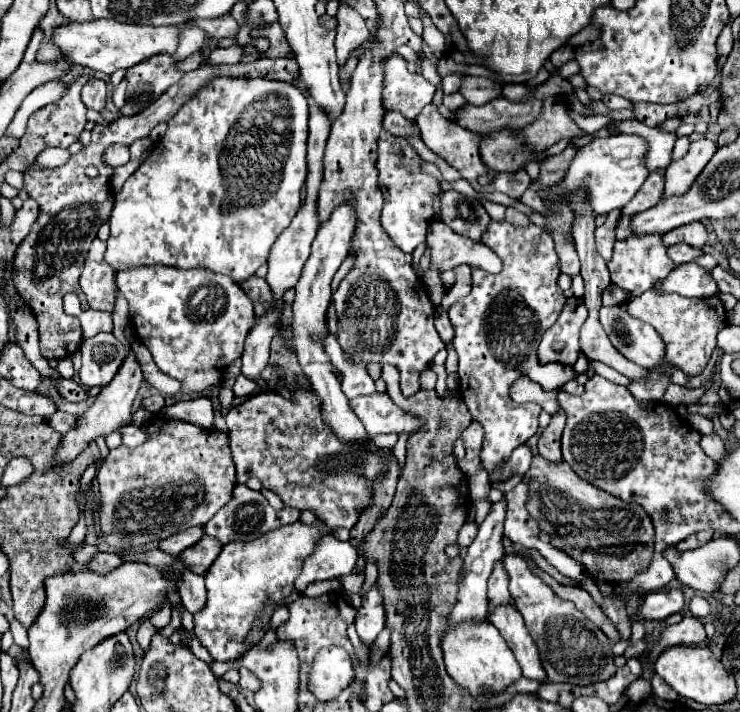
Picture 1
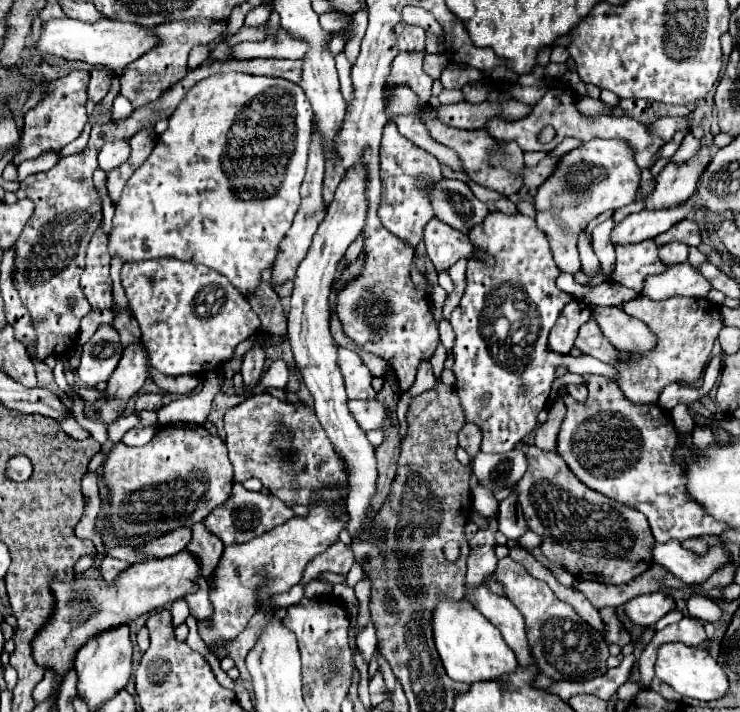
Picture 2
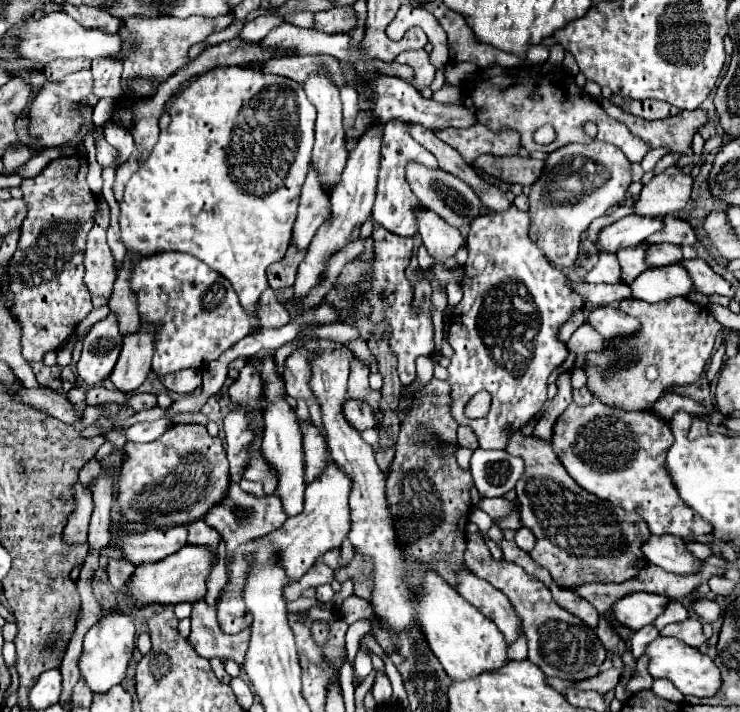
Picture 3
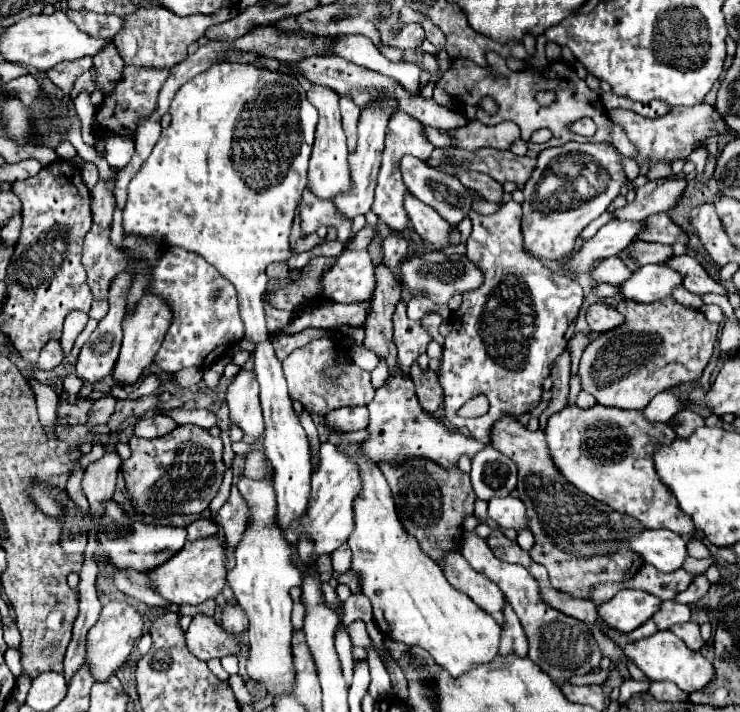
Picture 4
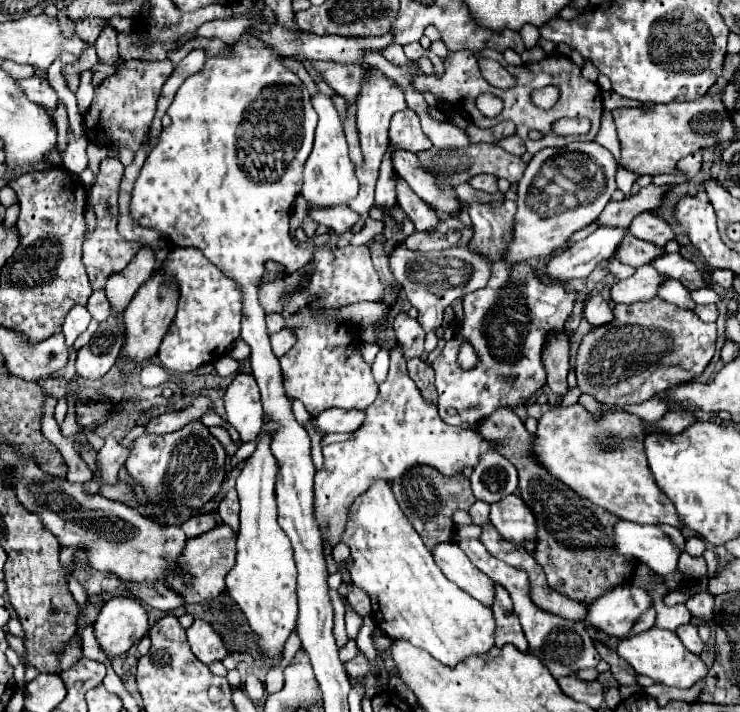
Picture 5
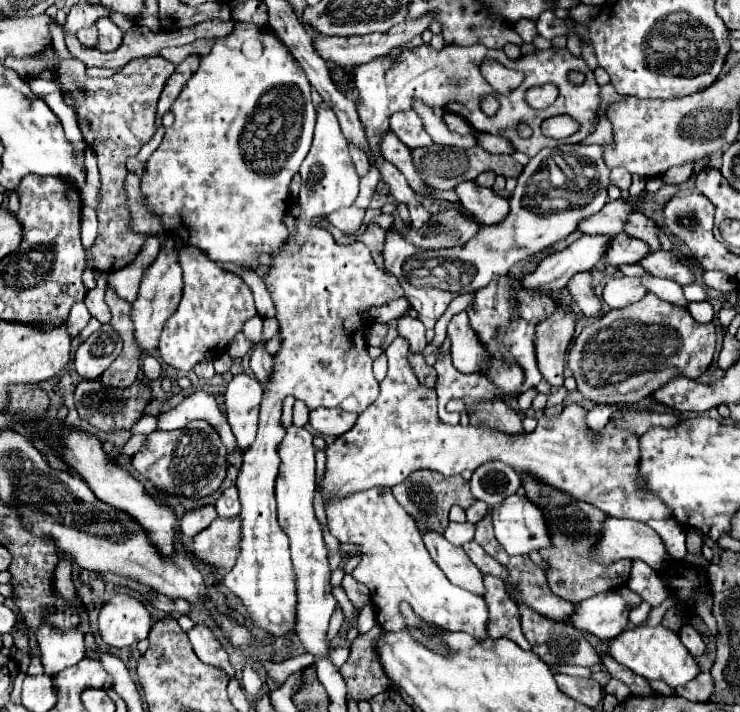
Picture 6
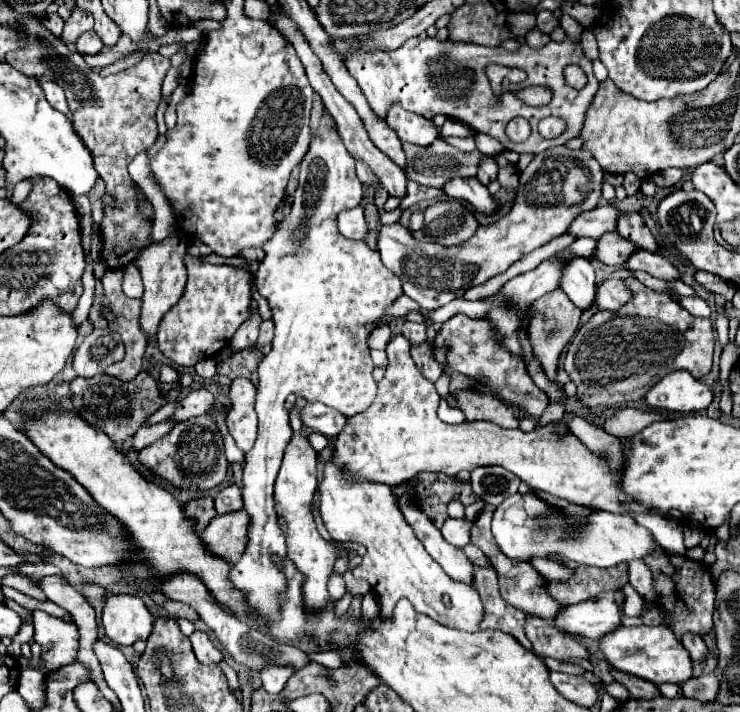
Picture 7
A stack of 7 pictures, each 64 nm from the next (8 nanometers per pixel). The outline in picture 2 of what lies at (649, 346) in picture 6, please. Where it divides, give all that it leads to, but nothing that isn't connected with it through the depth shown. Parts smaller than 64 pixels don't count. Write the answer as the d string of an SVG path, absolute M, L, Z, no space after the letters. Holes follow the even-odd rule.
M636 296L626 302L624 312L646 322L646 326L658 336L656 348L644 360L628 360L628 366L616 368L620 378L618 384L628 400L634 404L656 404L662 390L672 382L694 382L702 376L714 340L722 330L720 304L706 298L668 298L668 300L648 300L646 296Z

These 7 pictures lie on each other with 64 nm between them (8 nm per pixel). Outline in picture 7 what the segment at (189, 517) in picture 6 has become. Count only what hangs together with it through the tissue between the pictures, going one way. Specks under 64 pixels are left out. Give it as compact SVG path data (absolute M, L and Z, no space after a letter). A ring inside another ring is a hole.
M212 498L192 500L192 502L188 502L184 514L188 514L190 520L194 520L194 530L202 532L210 524L210 520L216 516L214 502L212 502Z

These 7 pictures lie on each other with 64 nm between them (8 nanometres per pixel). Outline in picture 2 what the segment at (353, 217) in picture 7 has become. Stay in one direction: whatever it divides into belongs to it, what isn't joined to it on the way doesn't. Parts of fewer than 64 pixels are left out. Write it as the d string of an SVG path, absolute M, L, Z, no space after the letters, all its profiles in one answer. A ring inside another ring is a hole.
M316 116L312 120L312 148L310 148L310 154L308 154L308 170L306 170L306 176L304 176L304 182L302 182L302 204L294 216L294 222L292 222L292 228L286 232L284 240L280 242L280 252L276 254L276 260L272 264L272 282L274 284L284 284L288 280L294 280L296 276L296 268L300 264L300 260L304 260L308 248L310 248L310 242L312 242L312 236L316 234L316 228L318 224L324 220L326 216L326 208L324 208L324 200L322 200L322 178L324 178L324 152L322 152L322 140L320 140L320 132L316 128Z

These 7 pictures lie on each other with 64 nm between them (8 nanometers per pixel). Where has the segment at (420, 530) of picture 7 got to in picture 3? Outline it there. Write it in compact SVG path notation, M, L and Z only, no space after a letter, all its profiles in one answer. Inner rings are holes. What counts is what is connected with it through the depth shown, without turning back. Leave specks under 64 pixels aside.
M468 570L460 572L458 578L458 594L466 598L470 604L474 604L486 618L490 618L504 634L506 642L512 644L512 640L516 640L516 636L520 636L522 632L522 620L512 608L512 604L506 600L506 596Z

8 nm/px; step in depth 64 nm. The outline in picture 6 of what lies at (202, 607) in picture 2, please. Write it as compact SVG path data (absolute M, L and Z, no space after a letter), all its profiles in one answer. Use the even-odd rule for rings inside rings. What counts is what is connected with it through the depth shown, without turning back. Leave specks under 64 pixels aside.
M196 624L190 632L188 632L190 644L196 652L196 656L210 666L226 666L228 664L228 654L224 652L224 648L220 646L220 642L216 640L216 636L212 634L212 630L204 624Z

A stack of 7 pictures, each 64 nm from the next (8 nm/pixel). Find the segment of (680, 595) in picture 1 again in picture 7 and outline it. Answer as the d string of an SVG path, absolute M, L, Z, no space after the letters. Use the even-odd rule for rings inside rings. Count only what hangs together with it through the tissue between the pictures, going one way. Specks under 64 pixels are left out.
M622 590L602 592L580 604L566 606L554 618L554 624L556 628L568 634L598 640L622 624L622 614L624 614L622 606L624 606Z

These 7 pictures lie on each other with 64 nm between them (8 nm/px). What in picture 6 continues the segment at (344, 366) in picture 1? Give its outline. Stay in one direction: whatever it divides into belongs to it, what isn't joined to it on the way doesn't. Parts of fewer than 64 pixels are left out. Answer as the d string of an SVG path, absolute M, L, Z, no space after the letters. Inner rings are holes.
M400 336L388 346L386 350L388 356L388 374L380 384L380 396L372 406L368 406L360 418L356 420L354 428L336 438L326 446L326 472L324 478L320 480L320 492L324 498L324 506L330 504L332 498L346 498L350 494L368 490L372 486L396 486L402 480L406 480L412 472L416 470L434 470L444 476L454 476L460 474L462 470L476 470L478 466L492 462L492 460L502 460L510 466L516 468L516 472L526 472L530 476L536 476L548 486L560 488L566 494L574 496L576 500L588 502L606 514L614 518L632 518L640 522L648 522L650 518L658 520L668 520L672 518L672 510L656 496L650 492L644 492L636 484L636 464L640 464L640 436L618 428L614 422L608 422L602 430L594 432L594 438L588 438L586 430L586 408L580 404L570 404L566 406L560 416L538 418L538 426L530 434L520 434L520 436L510 436L502 434L496 430L488 428L476 428L476 426L450 426L444 424L438 418L436 412L436 392L432 388L422 386L416 376L412 374L412 368L408 364L408 342L404 342Z

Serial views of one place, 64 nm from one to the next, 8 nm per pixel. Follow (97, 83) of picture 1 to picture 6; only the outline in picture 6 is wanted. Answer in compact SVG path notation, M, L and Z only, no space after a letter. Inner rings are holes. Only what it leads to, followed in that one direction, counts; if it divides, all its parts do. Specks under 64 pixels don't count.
M100 18L96 22L98 26L98 44L96 48L100 52L112 52L122 44L122 30L110 20L110 18Z

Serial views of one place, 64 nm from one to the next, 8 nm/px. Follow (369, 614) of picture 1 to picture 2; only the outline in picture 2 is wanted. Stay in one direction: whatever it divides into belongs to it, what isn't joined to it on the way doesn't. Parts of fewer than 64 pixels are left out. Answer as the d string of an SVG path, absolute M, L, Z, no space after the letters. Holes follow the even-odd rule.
M370 620L364 628L360 628L358 638L356 638L356 644L358 644L358 648L362 650L364 658L370 660L372 654L374 654L374 650L376 650L376 628L374 628L372 620Z

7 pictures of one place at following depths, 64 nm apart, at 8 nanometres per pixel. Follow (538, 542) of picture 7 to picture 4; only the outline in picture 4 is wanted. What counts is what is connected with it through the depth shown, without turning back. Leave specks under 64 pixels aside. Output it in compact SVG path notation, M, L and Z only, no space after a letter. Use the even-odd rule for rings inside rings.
M496 498L488 502L488 516L500 526L500 528L514 528L522 530L528 528L528 516L526 508L518 498ZM644 530L630 538L630 546L660 572L680 570L688 556L684 538L670 530Z

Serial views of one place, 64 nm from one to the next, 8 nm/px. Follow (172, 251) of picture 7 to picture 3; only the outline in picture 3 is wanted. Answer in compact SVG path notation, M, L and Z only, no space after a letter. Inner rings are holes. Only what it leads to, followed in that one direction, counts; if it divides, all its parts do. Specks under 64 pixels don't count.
M140 326L138 334L128 334L116 368L112 370L112 384L122 394L130 394L142 386L150 372L150 362L154 354L154 328Z

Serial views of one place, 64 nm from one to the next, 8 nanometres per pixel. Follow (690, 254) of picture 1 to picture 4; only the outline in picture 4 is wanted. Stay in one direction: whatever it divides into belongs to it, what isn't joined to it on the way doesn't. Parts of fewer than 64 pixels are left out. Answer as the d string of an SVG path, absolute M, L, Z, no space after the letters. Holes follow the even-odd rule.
M636 240L634 244L628 246L634 260L644 266L644 264L664 264L666 260L670 260L674 256L672 246L664 246L664 244L650 244L644 240Z

